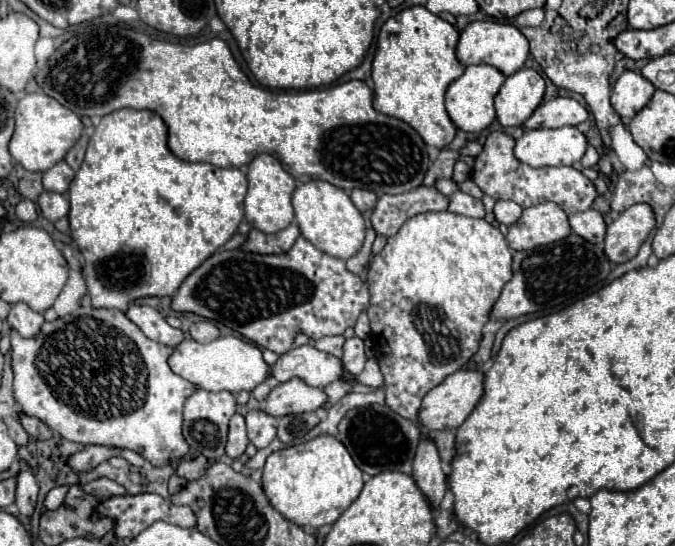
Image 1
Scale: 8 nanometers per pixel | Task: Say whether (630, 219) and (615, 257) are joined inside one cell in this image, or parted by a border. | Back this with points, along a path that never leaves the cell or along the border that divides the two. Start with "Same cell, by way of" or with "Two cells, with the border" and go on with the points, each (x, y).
Same cell, by way of (616, 250)

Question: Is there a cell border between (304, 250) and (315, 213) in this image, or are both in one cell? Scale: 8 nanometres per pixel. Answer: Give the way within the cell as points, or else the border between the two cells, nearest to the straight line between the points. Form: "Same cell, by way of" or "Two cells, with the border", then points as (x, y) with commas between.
Two cells, with the border (301, 236), (308, 239), (320, 251), (346, 262)

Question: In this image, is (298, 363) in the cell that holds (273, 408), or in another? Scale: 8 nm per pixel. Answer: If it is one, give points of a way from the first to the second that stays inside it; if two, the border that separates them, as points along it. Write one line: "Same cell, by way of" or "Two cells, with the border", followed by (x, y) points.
Two cells, with the border (279, 384), (287, 383), (292, 379), (298, 378), (302, 379), (302, 381), (305, 381), (306, 385), (310, 385), (310, 387), (317, 387), (323, 389)

